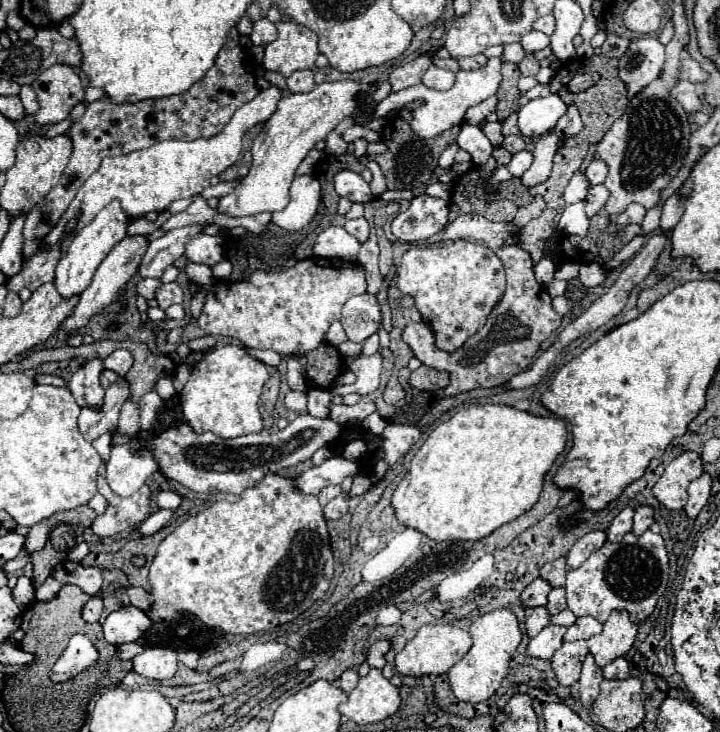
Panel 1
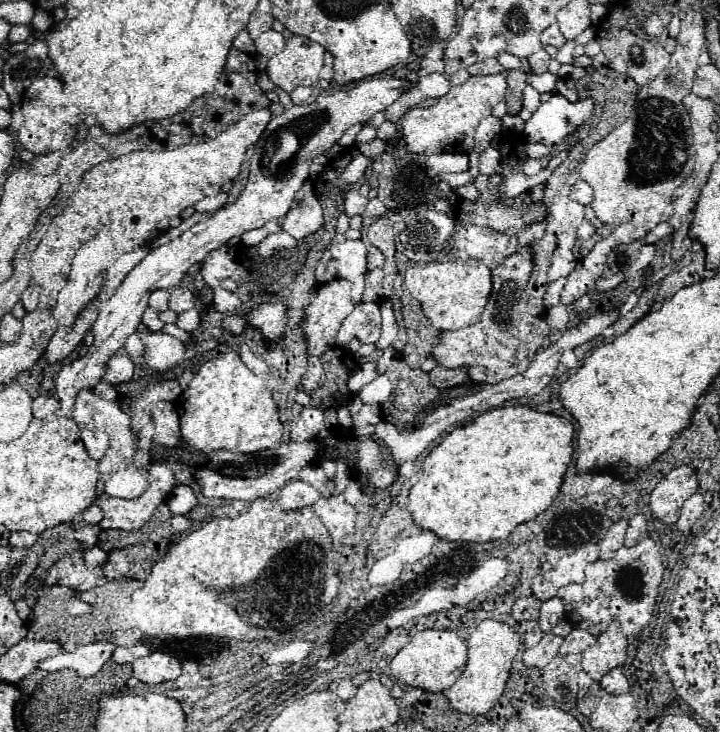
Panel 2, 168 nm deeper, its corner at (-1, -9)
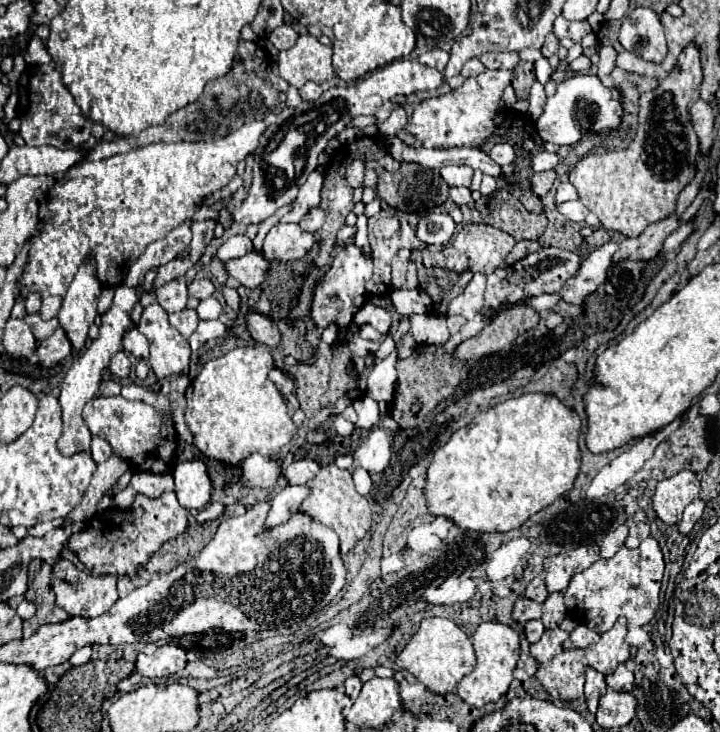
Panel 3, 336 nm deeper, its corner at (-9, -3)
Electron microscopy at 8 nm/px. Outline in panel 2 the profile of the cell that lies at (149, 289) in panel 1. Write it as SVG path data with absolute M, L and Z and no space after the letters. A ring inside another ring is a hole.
M154 291L150 293L150 307L156 311L156 313L162 313L162 311L168 311L168 291Z

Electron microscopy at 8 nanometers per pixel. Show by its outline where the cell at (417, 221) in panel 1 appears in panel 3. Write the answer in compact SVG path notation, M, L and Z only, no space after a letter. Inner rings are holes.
M430 213L416 225L416 237L428 245L446 245L454 235L456 223L448 213Z

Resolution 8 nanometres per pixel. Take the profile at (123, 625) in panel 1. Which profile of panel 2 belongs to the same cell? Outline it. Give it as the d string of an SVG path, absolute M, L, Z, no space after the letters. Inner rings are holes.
M90 643L78 647L74 653L68 653L68 667L74 669L80 677L96 675L102 665L112 657L114 643Z

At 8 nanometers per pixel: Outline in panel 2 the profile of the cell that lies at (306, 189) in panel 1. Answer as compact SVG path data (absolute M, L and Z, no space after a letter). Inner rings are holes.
M306 193L284 217L282 229L294 239L304 239L310 233L318 231L324 223L324 213L316 195Z

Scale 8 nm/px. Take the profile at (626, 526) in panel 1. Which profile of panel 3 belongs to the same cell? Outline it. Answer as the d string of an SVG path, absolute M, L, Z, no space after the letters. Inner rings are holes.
M620 525L620 527L616 527L614 531L610 531L610 533L602 539L602 543L600 543L600 557L604 557L604 559L614 557L616 551L624 545L626 535L628 535L628 527L626 527L626 525Z

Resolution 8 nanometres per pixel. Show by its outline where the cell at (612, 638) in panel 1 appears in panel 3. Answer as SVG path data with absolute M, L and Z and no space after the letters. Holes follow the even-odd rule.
M620 623L614 625L610 631L602 633L600 641L586 649L588 665L604 675L612 673L620 663L628 661L628 657L630 645L626 643L626 625Z

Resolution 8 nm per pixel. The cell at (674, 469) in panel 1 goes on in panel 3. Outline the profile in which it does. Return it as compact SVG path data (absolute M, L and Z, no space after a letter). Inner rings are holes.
M684 469L674 477L662 479L656 485L652 507L664 523L672 525L682 519L684 507L692 503L698 497L698 493L700 493L700 479L690 469Z

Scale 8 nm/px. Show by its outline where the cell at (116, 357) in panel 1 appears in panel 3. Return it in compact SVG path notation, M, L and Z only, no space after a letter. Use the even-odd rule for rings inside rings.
M124 351L116 353L116 355L112 357L112 361L110 361L110 371L112 371L116 377L128 377L130 371L132 371L132 361L130 361L130 357L128 357Z

